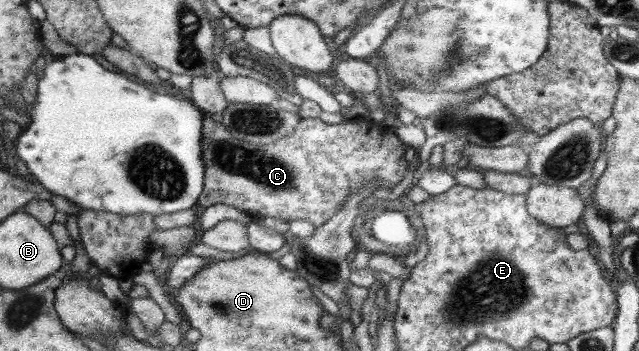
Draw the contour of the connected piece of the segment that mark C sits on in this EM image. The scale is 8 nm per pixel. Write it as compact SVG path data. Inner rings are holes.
M210 115L202 121L202 160L205 177L202 195L197 205L204 209L222 203L251 212L259 219L273 217L288 223L303 219L314 228L325 225L357 192L362 192L371 180L379 180L378 189L394 188L402 181L409 163L405 159L406 144L395 134L386 130L370 117L344 118L340 123L326 123L316 118L301 118L294 132L269 144L257 144L236 139L228 128Z

